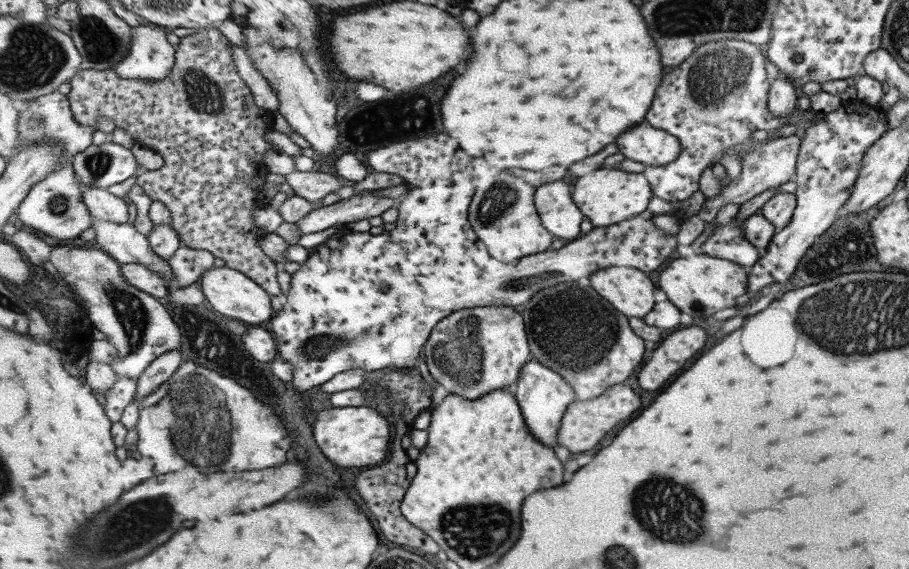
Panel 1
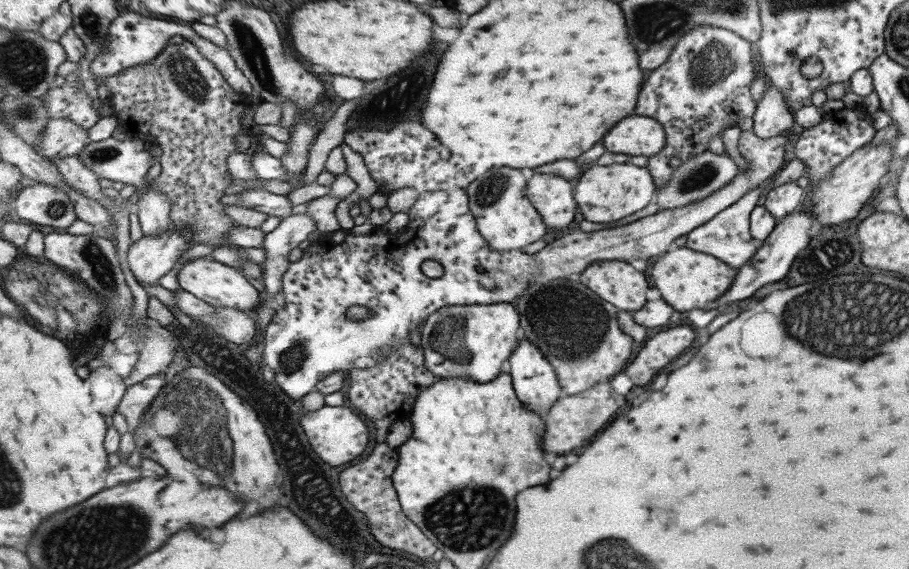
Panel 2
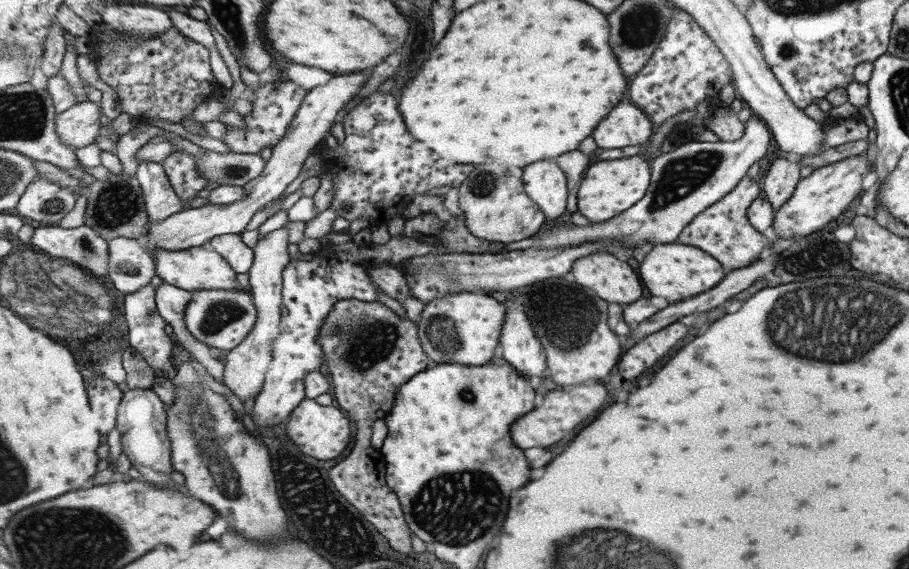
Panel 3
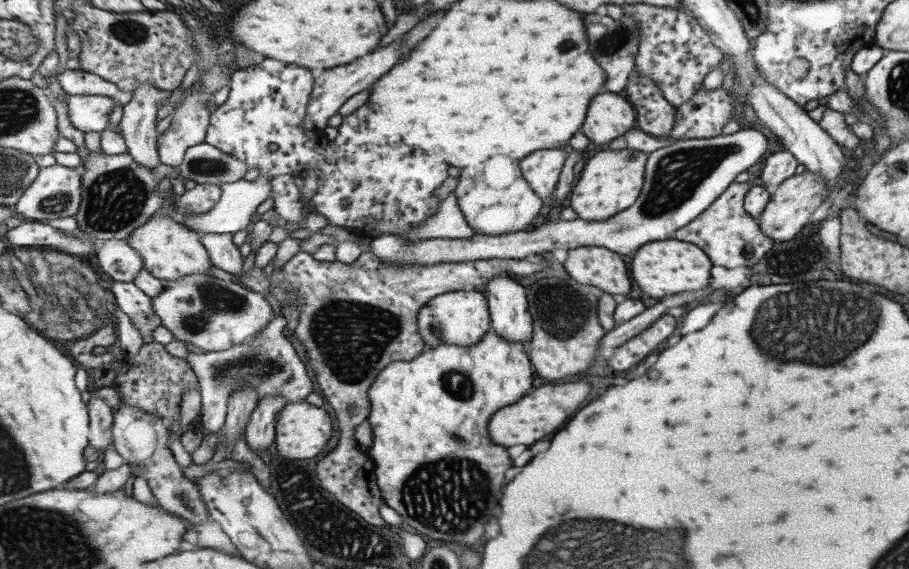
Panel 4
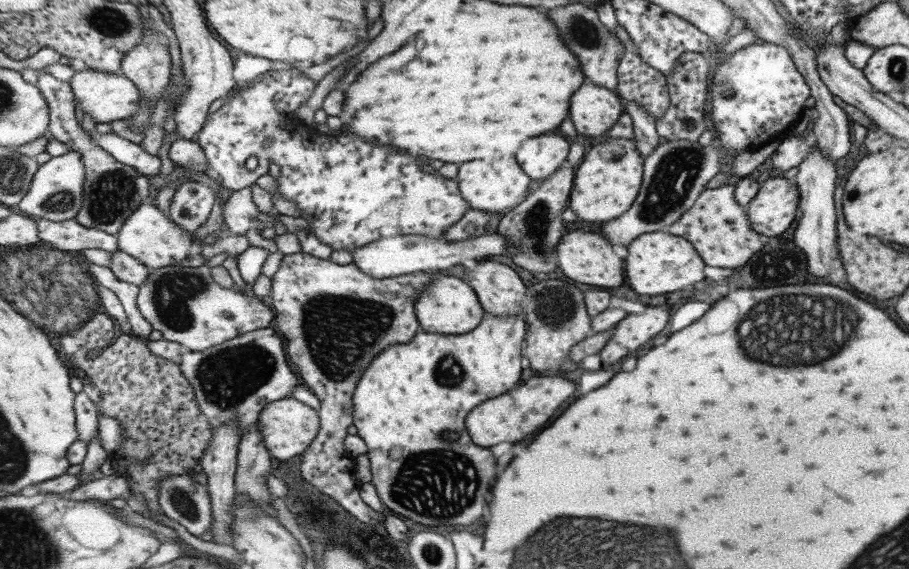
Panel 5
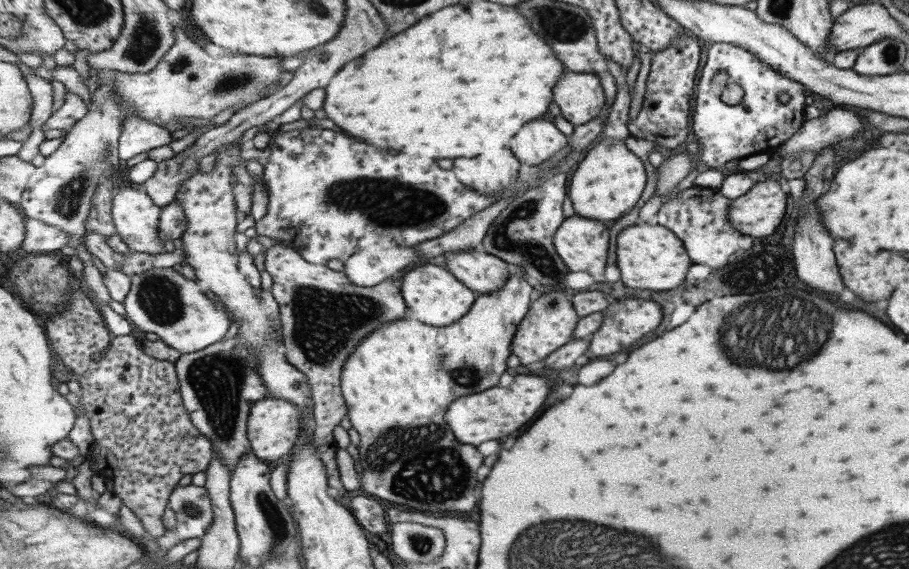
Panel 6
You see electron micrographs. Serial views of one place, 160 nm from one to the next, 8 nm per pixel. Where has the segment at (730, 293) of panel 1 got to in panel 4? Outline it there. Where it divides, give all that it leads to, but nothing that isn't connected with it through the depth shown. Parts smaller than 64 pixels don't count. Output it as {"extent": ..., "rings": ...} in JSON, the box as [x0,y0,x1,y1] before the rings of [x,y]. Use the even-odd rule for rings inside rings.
{"extent":[633,237,709,298],"rings":[[[669,237],[671,240],[663,242],[651,242],[651,246],[643,246],[635,254],[633,260],[633,276],[637,284],[651,296],[651,298],[661,298],[665,294],[675,294],[675,292],[687,292],[687,290],[699,290],[707,286],[709,282],[709,260],[707,256],[690,242],[679,242],[679,240]]]}

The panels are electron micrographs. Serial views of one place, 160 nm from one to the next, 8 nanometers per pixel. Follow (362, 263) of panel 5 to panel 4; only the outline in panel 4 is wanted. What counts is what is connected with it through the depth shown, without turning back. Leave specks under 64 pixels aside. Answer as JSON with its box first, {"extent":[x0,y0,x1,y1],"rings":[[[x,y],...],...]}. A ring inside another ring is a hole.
{"extent":[365,127,767,264],"rings":[[[748,127],[741,128],[732,134],[707,139],[677,139],[669,146],[657,148],[650,152],[650,161],[647,162],[646,184],[642,190],[643,198],[639,198],[639,202],[631,210],[625,210],[623,214],[617,214],[615,218],[609,218],[605,222],[587,222],[579,217],[570,221],[557,218],[555,221],[547,221],[539,228],[504,235],[486,235],[476,232],[471,238],[464,239],[426,238],[412,241],[401,235],[381,235],[375,237],[373,242],[370,242],[370,246],[365,249],[387,264],[441,264],[442,262],[491,259],[521,260],[532,258],[535,254],[551,252],[557,248],[570,251],[581,246],[603,246],[619,254],[629,254],[633,250],[639,250],[641,244],[671,237],[682,226],[693,221],[703,210],[713,204],[715,198],[733,182],[732,180],[739,172],[756,170],[766,154],[767,145],[767,138],[760,131]]]}

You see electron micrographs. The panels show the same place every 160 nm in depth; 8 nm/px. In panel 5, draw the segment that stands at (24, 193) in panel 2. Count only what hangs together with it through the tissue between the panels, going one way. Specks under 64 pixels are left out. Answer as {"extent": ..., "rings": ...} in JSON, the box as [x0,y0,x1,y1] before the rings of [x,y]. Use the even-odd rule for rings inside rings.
{"extent":[17,150,85,222],"rings":[[[76,150],[53,157],[47,164],[42,164],[28,193],[17,205],[17,211],[37,219],[53,222],[65,222],[77,218],[83,208],[85,186],[85,163],[82,154]]]}

